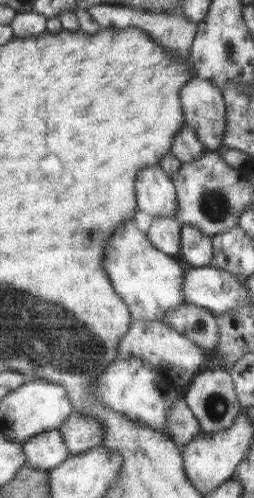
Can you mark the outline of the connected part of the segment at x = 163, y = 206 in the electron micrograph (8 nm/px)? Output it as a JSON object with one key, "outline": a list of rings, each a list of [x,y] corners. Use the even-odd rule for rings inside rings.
{"outline":[[[162,164],[150,165],[141,172],[138,194],[140,210],[154,218],[177,217],[181,210],[178,185]]]}

